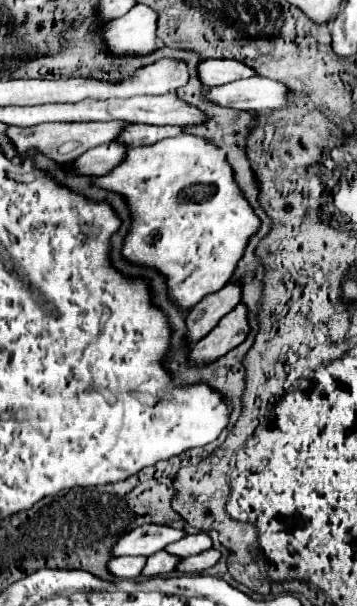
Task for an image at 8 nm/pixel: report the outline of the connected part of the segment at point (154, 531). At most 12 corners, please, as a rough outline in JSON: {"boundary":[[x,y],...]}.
{"boundary":[[143,524],[117,538],[111,556],[151,556],[183,530]]}

